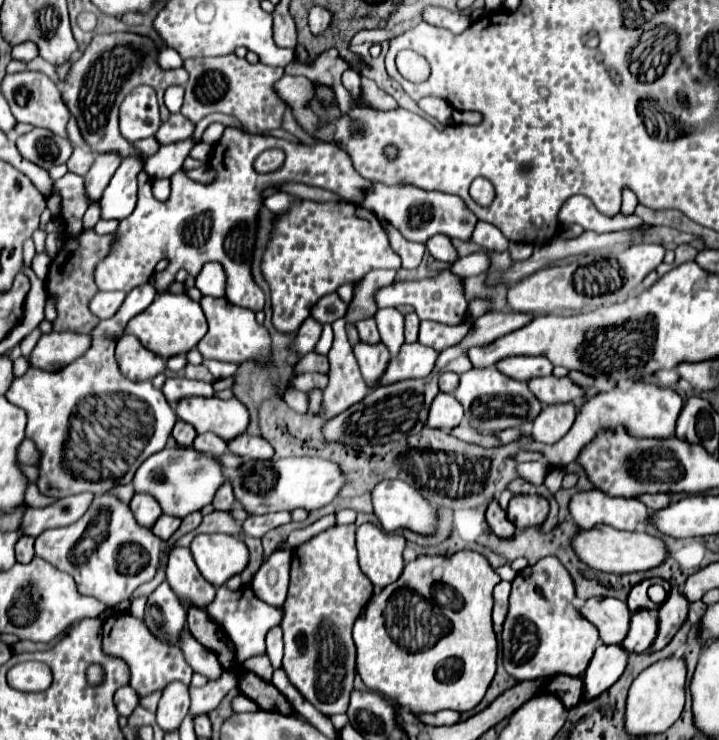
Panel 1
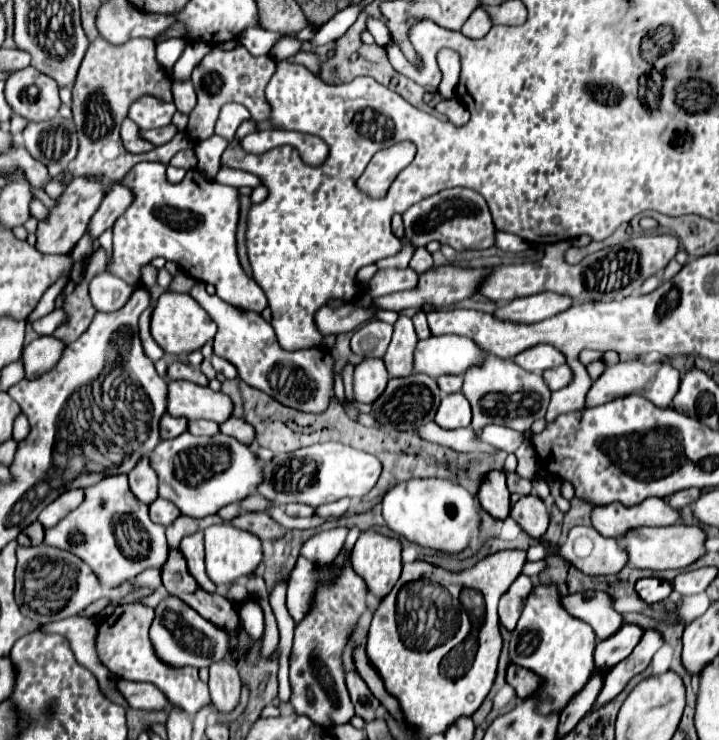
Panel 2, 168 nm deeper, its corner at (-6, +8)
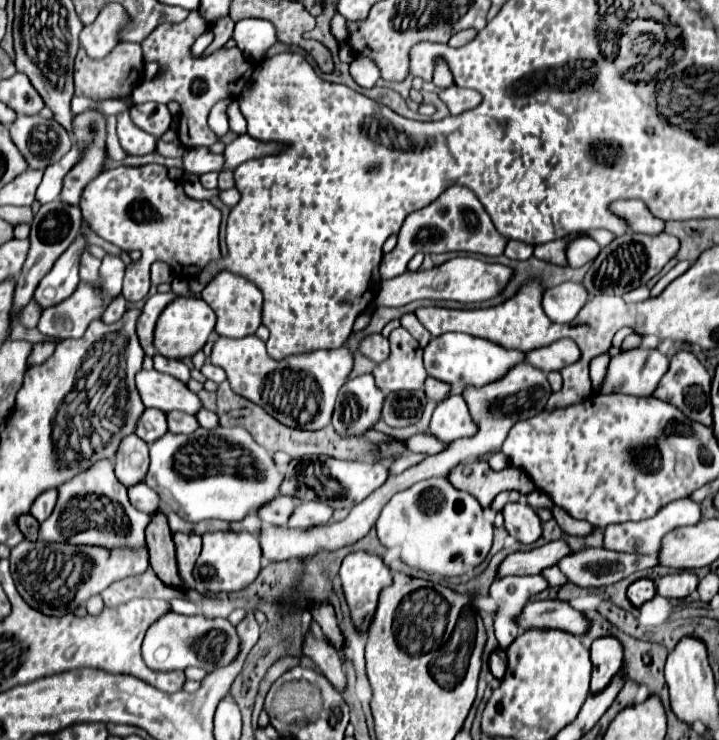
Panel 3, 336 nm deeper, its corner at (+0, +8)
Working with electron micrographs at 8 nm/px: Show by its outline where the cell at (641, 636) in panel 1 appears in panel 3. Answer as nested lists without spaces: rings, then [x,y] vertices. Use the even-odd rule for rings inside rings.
[[[605,635],[593,641],[591,645],[591,661],[593,661],[593,675],[591,675],[591,693],[597,693],[607,687],[613,675],[619,671],[623,663],[623,645],[617,637]]]

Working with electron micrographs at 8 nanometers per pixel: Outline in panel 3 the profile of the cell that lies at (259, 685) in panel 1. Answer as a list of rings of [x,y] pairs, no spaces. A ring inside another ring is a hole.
[[[163,513],[153,515],[145,535],[147,535],[149,553],[151,553],[151,567],[157,573],[157,577],[165,585],[175,587],[179,591],[185,591],[185,585],[183,585],[179,571],[177,571],[173,537],[171,537],[171,531],[169,531],[169,525],[167,525],[167,519]]]

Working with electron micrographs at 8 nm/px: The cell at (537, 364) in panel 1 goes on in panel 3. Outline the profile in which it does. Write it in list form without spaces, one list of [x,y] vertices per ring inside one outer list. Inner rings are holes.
[[[559,339],[551,345],[531,349],[529,353],[525,353],[525,361],[545,373],[551,373],[551,371],[561,371],[563,367],[575,363],[579,355],[581,353],[571,339]]]

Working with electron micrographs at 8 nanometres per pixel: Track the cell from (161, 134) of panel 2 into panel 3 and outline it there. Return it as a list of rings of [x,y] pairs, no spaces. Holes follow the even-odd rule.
[[[129,113],[117,115],[117,135],[119,135],[121,147],[129,155],[147,155],[147,153],[153,153],[157,147],[157,137],[135,127],[133,121],[129,119]]]

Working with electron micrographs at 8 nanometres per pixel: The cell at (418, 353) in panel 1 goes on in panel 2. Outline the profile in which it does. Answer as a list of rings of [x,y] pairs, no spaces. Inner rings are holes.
[[[439,335],[419,341],[415,349],[415,371],[429,377],[463,375],[471,367],[481,367],[485,351],[463,335]]]

